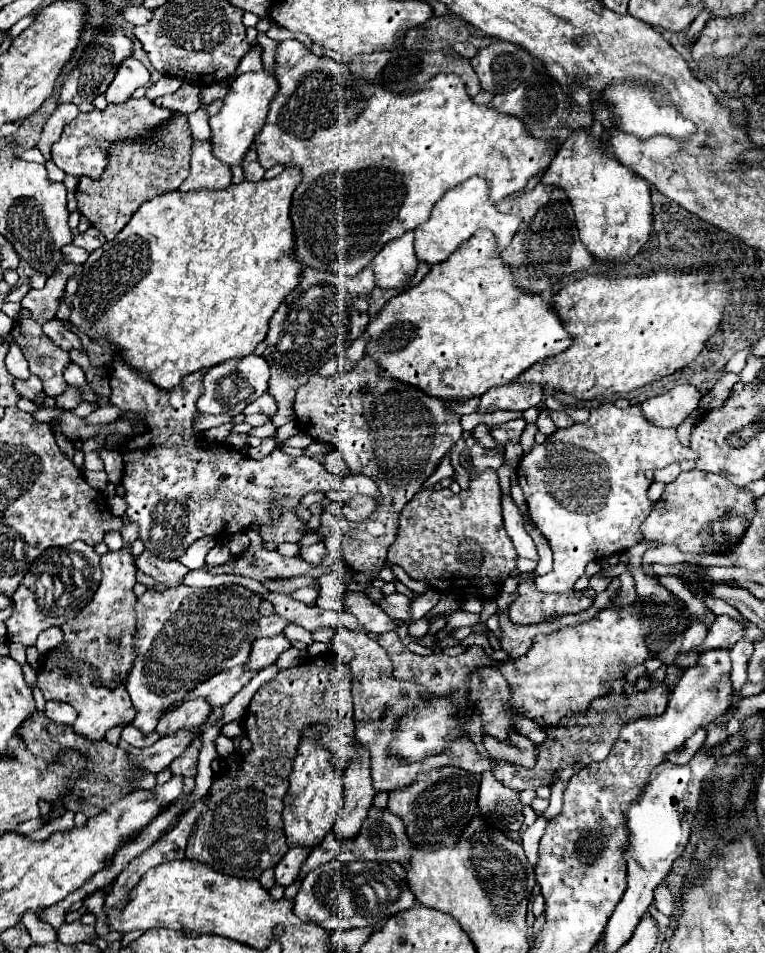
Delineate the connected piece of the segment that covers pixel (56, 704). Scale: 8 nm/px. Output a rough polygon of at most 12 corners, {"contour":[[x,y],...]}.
{"contour":[[47,701],[45,715],[55,725],[73,727],[77,711],[61,701]]}

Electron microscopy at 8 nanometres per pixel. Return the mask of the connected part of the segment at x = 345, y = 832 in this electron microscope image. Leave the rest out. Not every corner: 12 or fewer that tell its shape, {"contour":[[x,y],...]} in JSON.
{"contour":[[369,749],[343,777],[345,805],[333,827],[339,843],[355,839],[375,797]]}

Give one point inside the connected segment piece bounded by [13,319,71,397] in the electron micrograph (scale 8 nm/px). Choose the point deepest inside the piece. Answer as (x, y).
(46, 361)

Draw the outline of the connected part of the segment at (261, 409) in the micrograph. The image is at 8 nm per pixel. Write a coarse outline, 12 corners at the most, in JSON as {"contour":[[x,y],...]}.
{"contour":[[269,395],[249,403],[245,415],[263,413],[273,417],[277,411],[277,403],[269,399]]}

